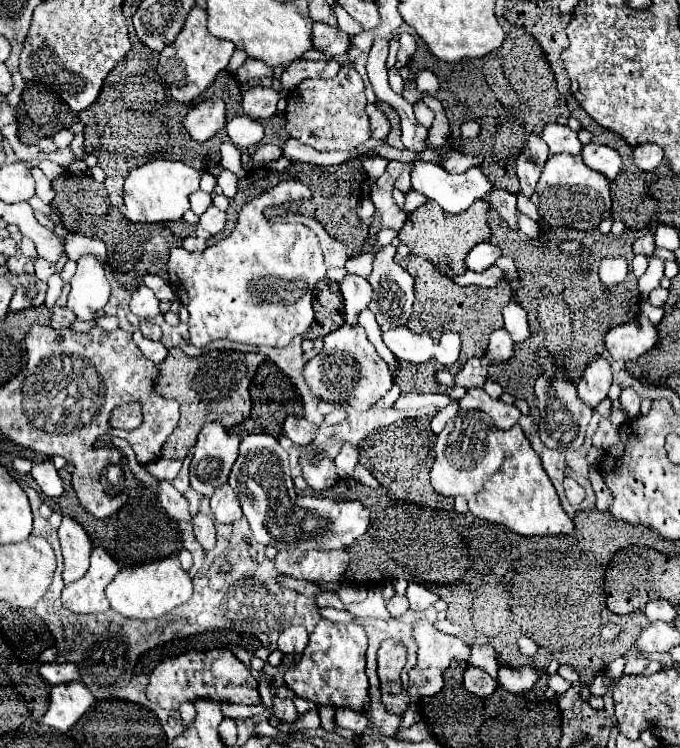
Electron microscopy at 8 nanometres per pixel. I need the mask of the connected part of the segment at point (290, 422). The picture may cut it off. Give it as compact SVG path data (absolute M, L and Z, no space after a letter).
M290 415L284 422L284 432L294 444L310 444L318 434L318 426L306 418Z

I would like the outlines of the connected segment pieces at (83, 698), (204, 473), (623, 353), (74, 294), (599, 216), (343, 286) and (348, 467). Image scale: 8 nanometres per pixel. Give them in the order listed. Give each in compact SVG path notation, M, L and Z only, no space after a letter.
M82 682L56 684L52 686L50 708L42 716L42 724L66 732L82 718L82 714L92 704L94 704L94 696Z
M206 422L198 434L198 440L194 444L194 458L190 464L190 484L196 492L202 496L210 496L218 486L228 482L228 474L238 458L238 446L240 446L240 436L228 432L222 428L218 422Z
M646 316L618 325L606 334L606 348L614 360L634 360L658 342L658 326Z
M94 254L78 258L76 274L72 276L68 308L76 312L80 320L92 320L96 310L102 310L110 298L110 284L102 260Z
M582 154L550 156L538 180L536 192L530 196L530 200L534 202L536 210L550 226L566 226L574 230L596 228L604 218L610 216L610 208L612 208L608 178L604 174L598 174L596 170L590 170L582 162Z
M346 274L344 280L340 282L340 292L344 296L344 306L346 306L346 324L354 326L358 320L358 312L364 310L372 298L372 286L368 284L366 278L360 278L356 274Z
M346 442L346 444L340 448L340 454L336 456L338 474L340 474L342 478L350 478L356 462L358 462L358 448L356 448L354 444Z

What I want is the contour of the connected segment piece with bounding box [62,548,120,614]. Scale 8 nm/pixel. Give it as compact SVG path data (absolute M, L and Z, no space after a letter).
M94 548L90 570L80 580L64 586L62 590L64 608L76 614L104 612L106 608L110 608L104 596L104 588L118 572L120 566L108 556L108 552L104 548Z

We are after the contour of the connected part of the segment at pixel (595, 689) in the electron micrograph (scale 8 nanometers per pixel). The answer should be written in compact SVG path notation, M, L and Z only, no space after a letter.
M600 672L600 674L592 680L592 684L590 684L590 694L604 696L604 694L610 690L610 686L612 686L612 678L610 678L608 674Z

